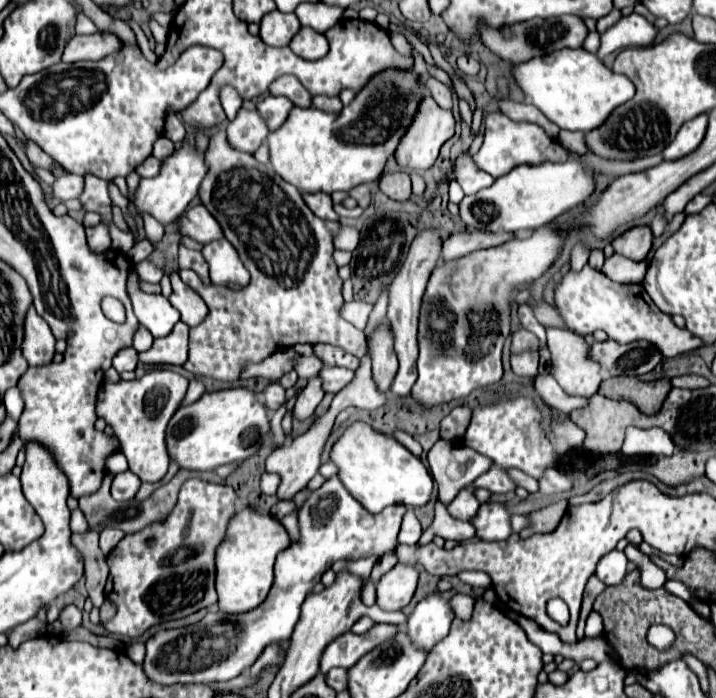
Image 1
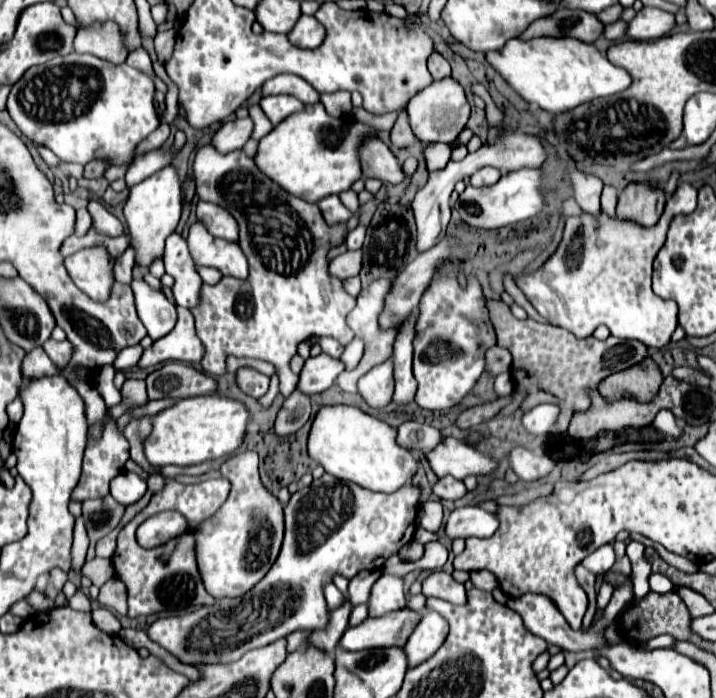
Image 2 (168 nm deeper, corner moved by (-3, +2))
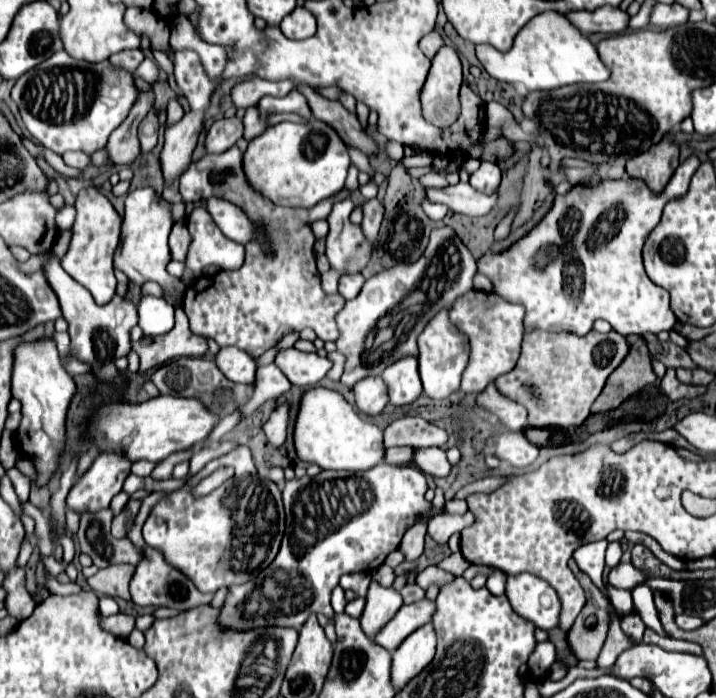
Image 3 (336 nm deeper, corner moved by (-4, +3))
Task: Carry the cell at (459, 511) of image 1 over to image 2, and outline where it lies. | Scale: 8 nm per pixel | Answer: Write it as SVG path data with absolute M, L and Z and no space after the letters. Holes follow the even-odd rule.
M452 476L438 478L438 482L432 486L432 490L442 500L458 500L466 494L466 486L462 484L462 480L456 480Z

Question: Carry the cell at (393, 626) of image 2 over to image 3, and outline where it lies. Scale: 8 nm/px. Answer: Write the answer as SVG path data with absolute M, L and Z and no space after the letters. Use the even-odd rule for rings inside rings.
M421 599L411 605L403 605L395 617L373 637L377 645L387 651L395 651L415 629L429 623L433 617L435 603L429 599Z

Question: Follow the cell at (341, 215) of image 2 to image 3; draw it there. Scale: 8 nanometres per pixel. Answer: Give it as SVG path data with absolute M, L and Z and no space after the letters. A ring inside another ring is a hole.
M347 197L343 201L337 201L331 209L331 215L327 217L329 223L329 235L327 235L327 257L331 263L331 269L337 271L361 271L371 255L371 247L363 245L363 235L359 227L351 227L349 215L355 209L353 201Z

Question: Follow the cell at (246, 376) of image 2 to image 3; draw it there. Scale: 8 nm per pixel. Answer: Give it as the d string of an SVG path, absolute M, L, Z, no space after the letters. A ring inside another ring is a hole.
M223 347L219 351L219 355L215 357L215 363L229 381L243 383L243 385L255 383L257 363L249 353L241 351L237 347Z

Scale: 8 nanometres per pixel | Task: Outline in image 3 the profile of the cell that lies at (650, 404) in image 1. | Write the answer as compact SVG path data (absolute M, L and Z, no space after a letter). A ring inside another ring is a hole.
M639 335L627 337L629 341L629 355L625 361L609 375L603 393L593 403L591 413L607 413L617 409L629 397L641 393L647 385L655 383L655 371L651 365L649 349Z

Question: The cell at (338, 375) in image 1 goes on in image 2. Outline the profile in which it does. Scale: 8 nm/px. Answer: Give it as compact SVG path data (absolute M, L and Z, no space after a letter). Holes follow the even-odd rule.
M328 354L310 356L304 360L304 366L298 376L298 390L304 394L318 394L328 390L338 374L344 372L344 364Z

